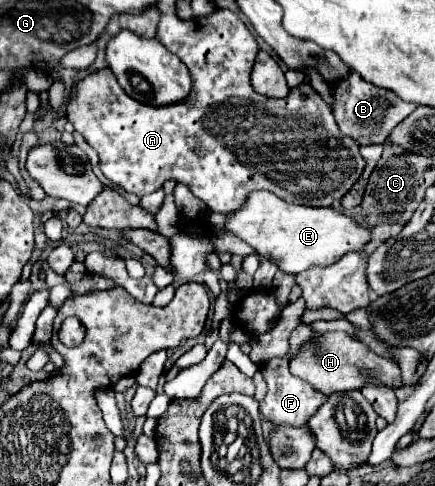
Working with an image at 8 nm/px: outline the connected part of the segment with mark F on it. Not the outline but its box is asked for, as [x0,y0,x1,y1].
[260,323,326,425]

